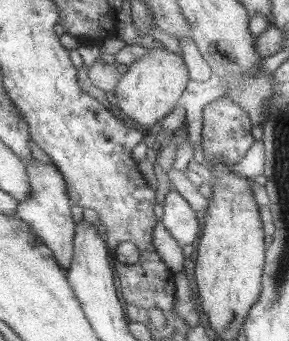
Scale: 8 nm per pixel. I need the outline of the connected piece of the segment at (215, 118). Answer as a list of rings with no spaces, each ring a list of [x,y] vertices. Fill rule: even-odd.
[[[222,96],[217,100],[208,102],[202,108],[202,129],[200,132],[200,147],[206,158],[206,166],[211,165],[213,161],[219,161],[227,167],[237,164],[254,141],[250,133],[251,127],[248,114],[229,97]]]

